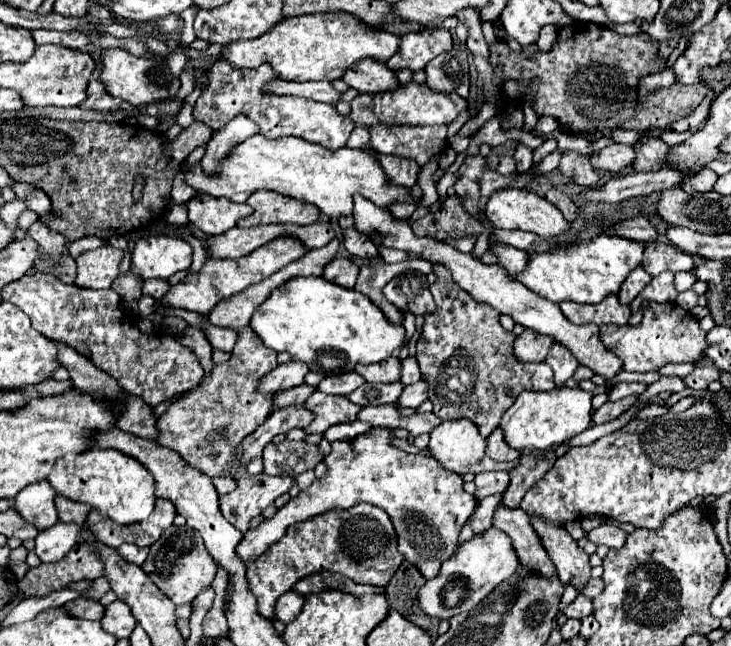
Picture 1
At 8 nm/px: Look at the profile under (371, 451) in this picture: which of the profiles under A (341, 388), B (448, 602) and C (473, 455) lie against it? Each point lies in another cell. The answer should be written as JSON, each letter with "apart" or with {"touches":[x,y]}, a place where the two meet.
{"A":"apart","B":{"touches":[442,564]},"C":{"touches":[445,468]}}

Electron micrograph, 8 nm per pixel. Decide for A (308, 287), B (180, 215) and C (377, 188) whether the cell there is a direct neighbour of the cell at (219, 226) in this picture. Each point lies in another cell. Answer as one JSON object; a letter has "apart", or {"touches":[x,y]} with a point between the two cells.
{"A":"apart","B":{"touches":[187,213]},"C":{"touches":[221,197]}}

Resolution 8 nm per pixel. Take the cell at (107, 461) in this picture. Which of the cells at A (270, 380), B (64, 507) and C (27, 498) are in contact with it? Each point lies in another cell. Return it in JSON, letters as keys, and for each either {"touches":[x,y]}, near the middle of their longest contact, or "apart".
{"A":"apart","B":{"touches":[75,500]},"C":{"touches":[52,486]}}

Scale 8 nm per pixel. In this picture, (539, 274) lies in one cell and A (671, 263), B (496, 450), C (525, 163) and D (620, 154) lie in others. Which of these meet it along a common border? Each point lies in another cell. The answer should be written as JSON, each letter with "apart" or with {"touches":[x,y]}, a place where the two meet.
{"A":{"touches":[642,254]},"B":"apart","C":"apart","D":"apart"}

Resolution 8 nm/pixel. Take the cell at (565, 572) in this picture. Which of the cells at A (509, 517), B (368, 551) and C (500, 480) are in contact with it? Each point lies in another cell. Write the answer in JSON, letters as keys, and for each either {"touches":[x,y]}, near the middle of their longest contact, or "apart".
{"A":{"touches":[543,546]},"B":"apart","C":"apart"}

